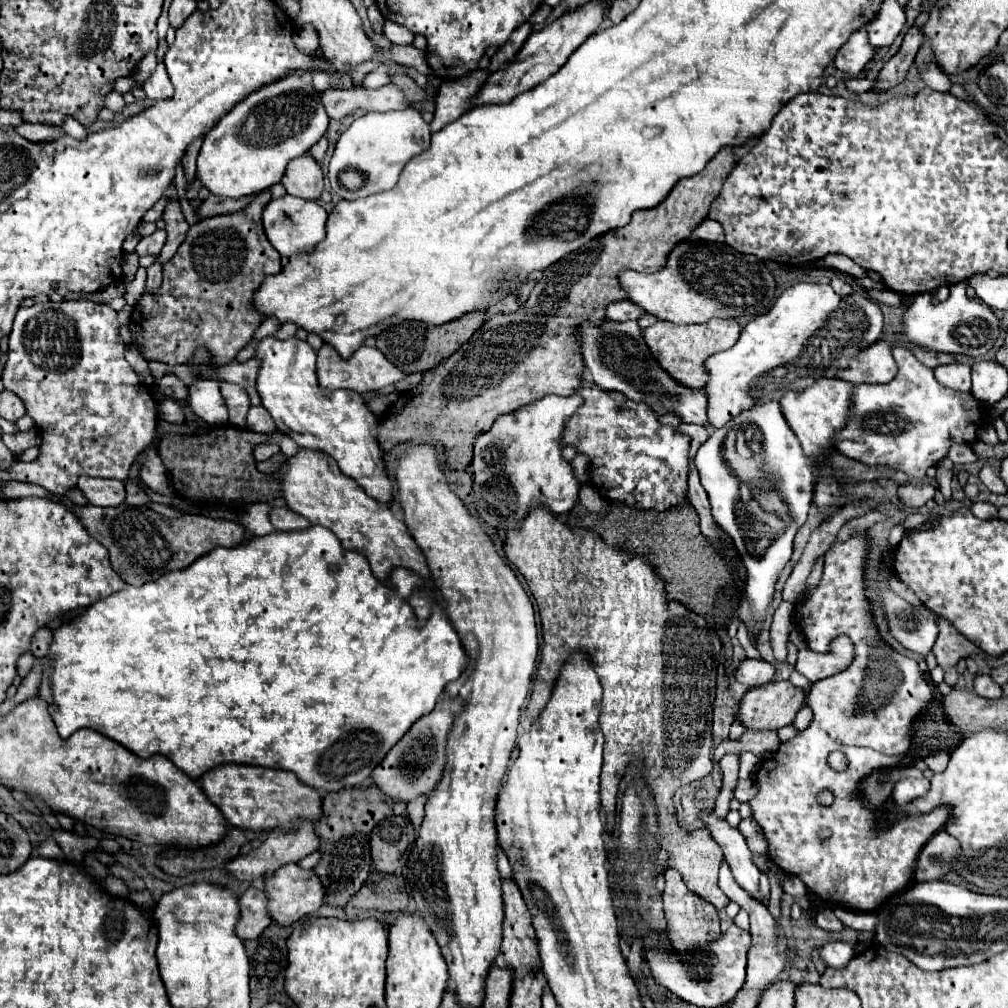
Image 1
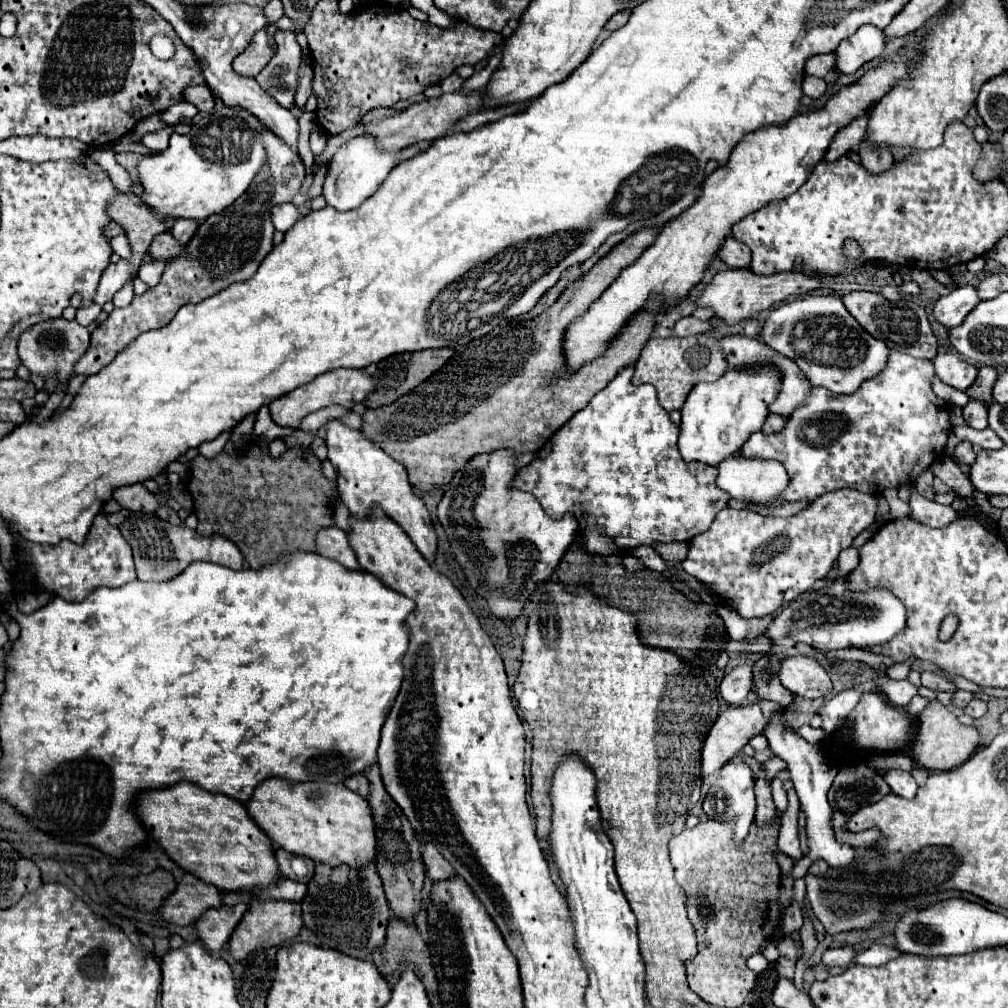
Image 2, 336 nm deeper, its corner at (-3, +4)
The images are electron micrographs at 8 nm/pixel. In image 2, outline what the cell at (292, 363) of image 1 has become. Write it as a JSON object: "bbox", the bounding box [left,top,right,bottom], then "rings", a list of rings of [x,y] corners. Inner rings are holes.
{"bbox":[325,420,437,562],"rings":[[[329,420],[325,428],[327,428],[325,444],[329,450],[329,462],[333,464],[333,468],[339,468],[337,488],[349,512],[359,518],[365,518],[369,508],[373,504],[379,504],[389,518],[401,524],[401,528],[413,540],[417,550],[429,562],[433,562],[435,548],[437,548],[437,536],[431,524],[429,510],[425,508],[425,502],[413,492],[411,484],[407,482],[405,466],[401,466],[395,458],[389,458],[389,454],[385,454],[385,450],[381,450],[375,442],[369,442],[361,430],[355,430],[343,424],[341,420]]]}

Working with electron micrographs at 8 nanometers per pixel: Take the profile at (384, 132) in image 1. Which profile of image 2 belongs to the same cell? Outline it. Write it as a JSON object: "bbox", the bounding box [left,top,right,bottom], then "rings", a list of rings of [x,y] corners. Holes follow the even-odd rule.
{"bbox":[323,134,397,210],"rings":[[[361,134],[345,144],[335,152],[335,156],[329,162],[327,178],[323,186],[323,196],[329,206],[337,210],[351,210],[361,206],[367,198],[377,192],[377,188],[383,184],[383,180],[389,176],[389,172],[397,166],[397,152],[387,152],[377,146],[377,140],[373,134]]]}

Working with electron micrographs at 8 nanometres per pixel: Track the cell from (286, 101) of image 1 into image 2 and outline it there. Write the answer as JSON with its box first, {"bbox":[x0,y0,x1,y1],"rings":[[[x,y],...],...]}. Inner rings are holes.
{"bbox":[139,106,265,220],"rings":[[[225,106],[217,114],[211,114],[207,118],[199,118],[193,126],[191,132],[181,136],[181,134],[171,134],[169,148],[155,154],[155,156],[145,156],[139,162],[139,176],[141,184],[145,188],[143,202],[153,206],[159,218],[195,218],[203,220],[209,214],[221,212],[223,208],[231,206],[251,184],[253,176],[257,176],[257,170],[265,166],[265,146],[261,142],[261,136],[265,134],[265,126],[259,122],[257,116],[249,114],[243,108],[237,106]]]}

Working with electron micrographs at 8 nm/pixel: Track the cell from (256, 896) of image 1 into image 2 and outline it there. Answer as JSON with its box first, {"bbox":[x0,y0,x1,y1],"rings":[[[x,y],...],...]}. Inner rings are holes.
{"bbox":[197,902,247,952],"rings":[[[245,902],[235,904],[235,908],[233,906],[221,906],[221,908],[207,910],[197,920],[199,940],[211,952],[219,952],[229,942],[233,930],[237,928],[237,922],[241,922],[245,910],[247,910],[247,904]]]}

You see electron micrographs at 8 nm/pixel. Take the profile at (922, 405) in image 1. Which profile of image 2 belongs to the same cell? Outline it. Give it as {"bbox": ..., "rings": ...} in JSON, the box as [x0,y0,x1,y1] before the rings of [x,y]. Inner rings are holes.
{"bbox":[741,350,949,502],"rings":[[[889,350],[889,362],[883,374],[863,382],[863,386],[853,394],[833,394],[825,388],[813,388],[809,400],[791,414],[785,428],[777,434],[751,434],[743,444],[741,454],[747,458],[773,458],[785,464],[789,474],[789,488],[785,490],[785,500],[809,500],[813,502],[821,494],[855,488],[859,492],[879,494],[883,488],[897,488],[903,484],[913,484],[915,478],[927,470],[939,456],[943,456],[949,434],[949,406],[945,400],[937,398],[931,388],[935,376],[933,362],[921,358],[909,358],[897,350]]]}

